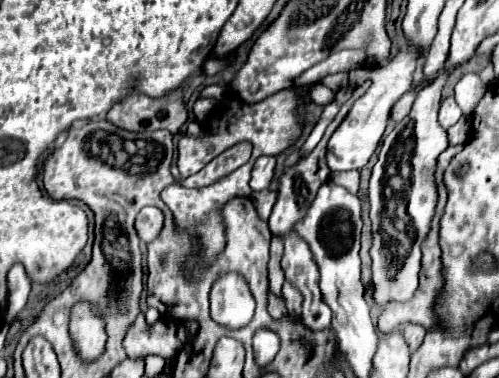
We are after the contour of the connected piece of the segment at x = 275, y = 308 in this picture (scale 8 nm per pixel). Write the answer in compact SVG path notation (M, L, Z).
M272 291L268 293L268 313L270 313L270 317L272 317L272 319L280 319L280 317L288 315L288 313L286 313L286 307L284 307L284 301L282 301L282 297L276 297Z

